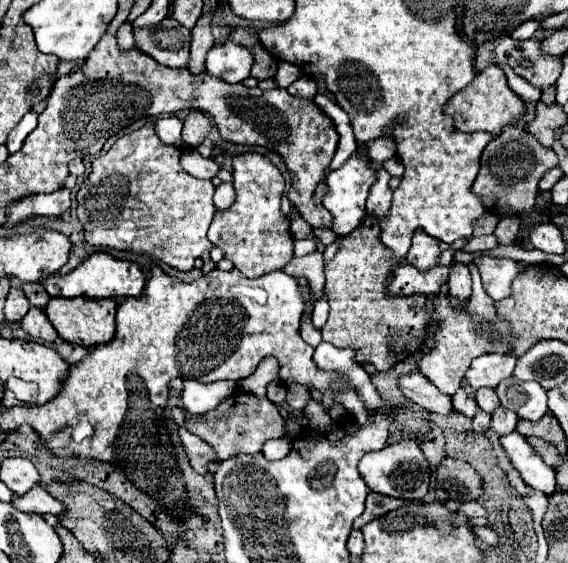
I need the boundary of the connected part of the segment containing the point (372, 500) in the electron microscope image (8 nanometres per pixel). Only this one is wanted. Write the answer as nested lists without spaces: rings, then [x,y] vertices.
[[[370,493],[370,495],[366,497],[366,511],[354,521],[354,529],[362,529],[362,527],[364,527],[366,523],[370,523],[372,519],[382,517],[384,513],[402,507],[400,503],[402,503],[400,499],[386,497],[386,495],[380,495],[380,493]]]

